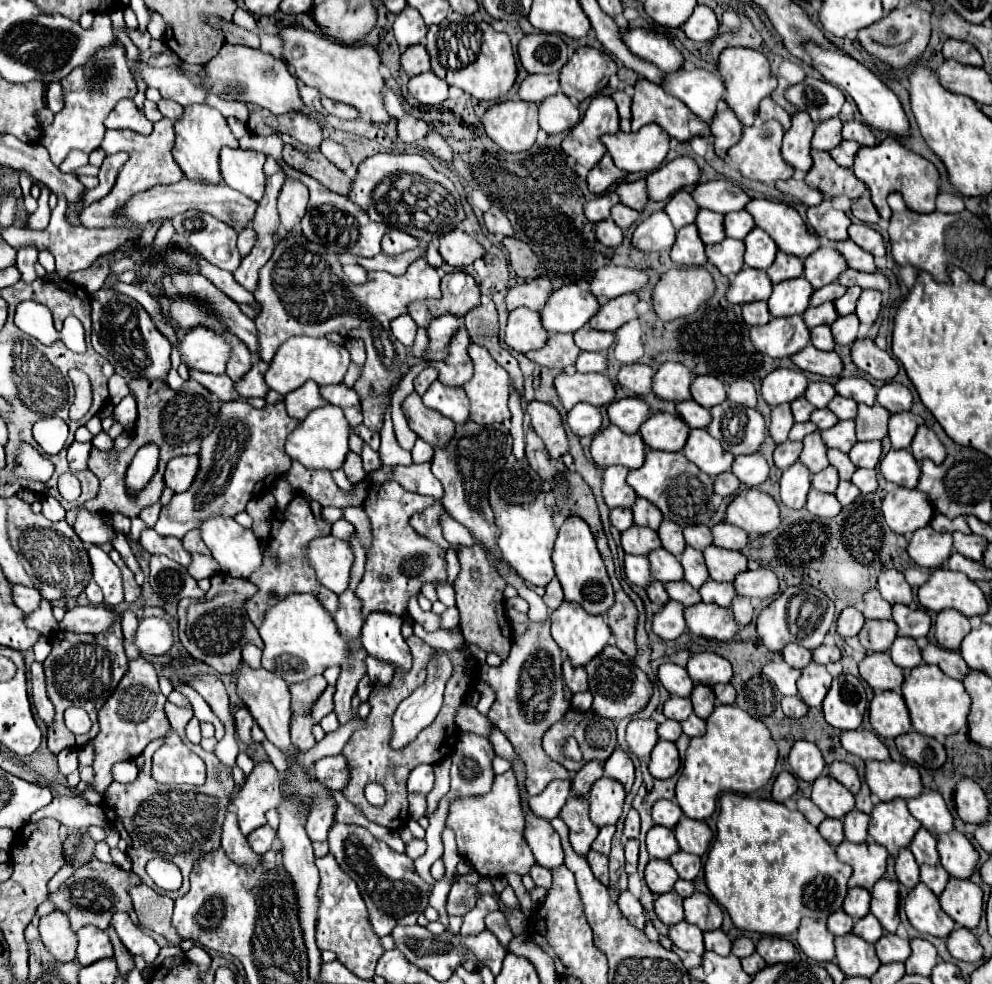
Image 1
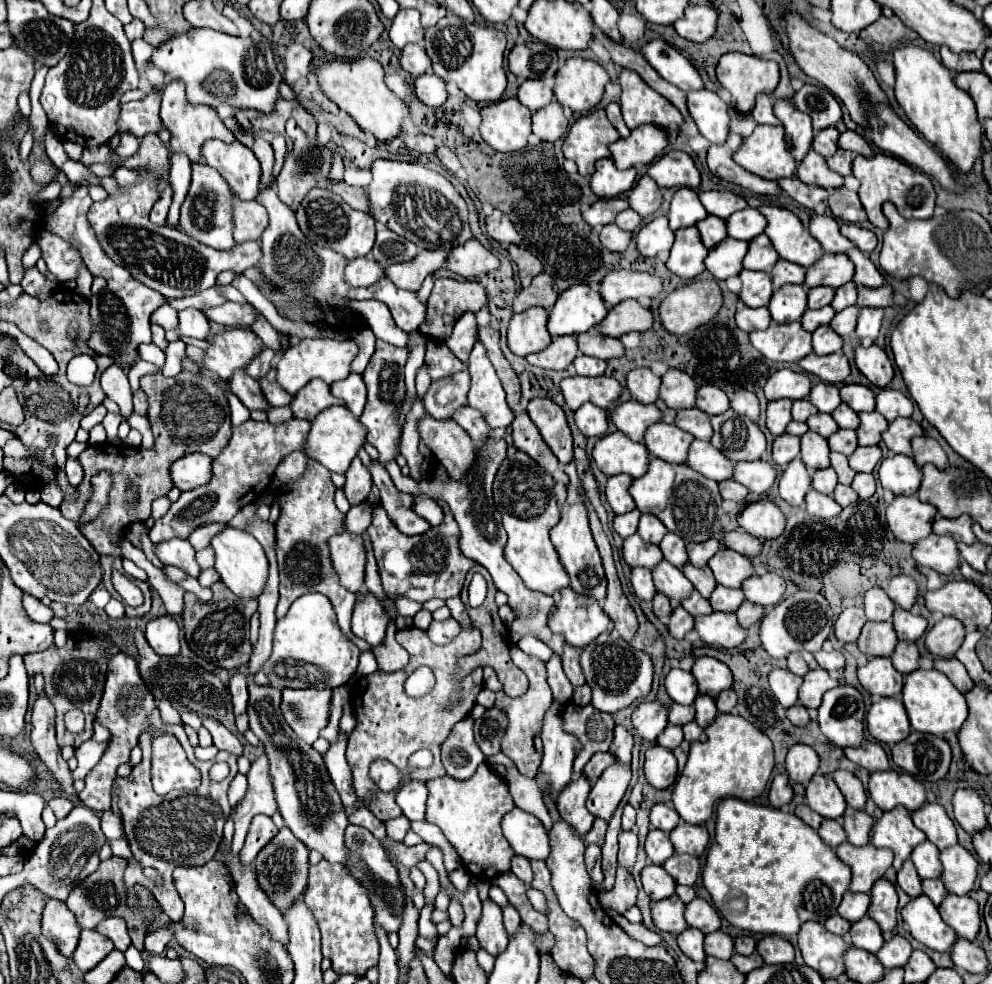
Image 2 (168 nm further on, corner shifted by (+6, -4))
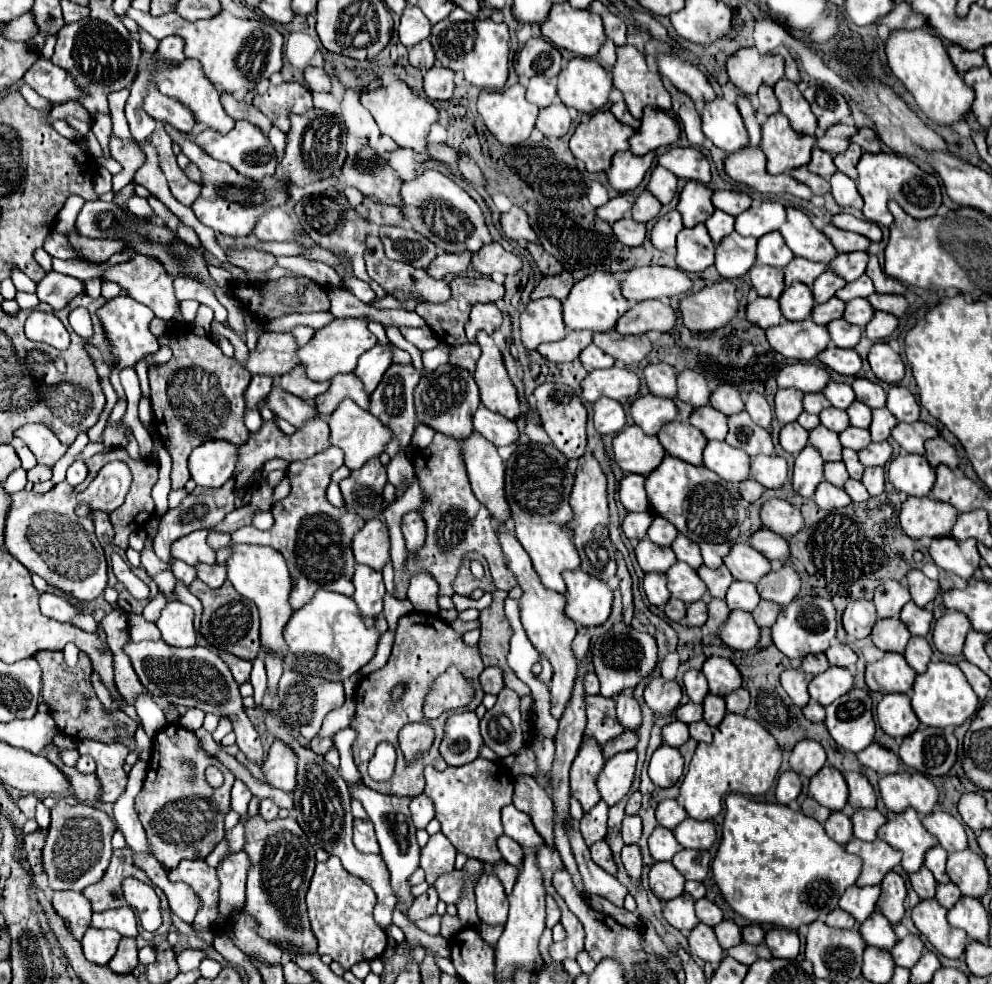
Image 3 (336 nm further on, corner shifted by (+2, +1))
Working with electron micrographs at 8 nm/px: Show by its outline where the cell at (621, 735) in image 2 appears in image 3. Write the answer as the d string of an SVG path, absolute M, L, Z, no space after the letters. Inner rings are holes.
M621 693L617 697L617 719L627 731L637 731L641 727L641 709L633 693Z

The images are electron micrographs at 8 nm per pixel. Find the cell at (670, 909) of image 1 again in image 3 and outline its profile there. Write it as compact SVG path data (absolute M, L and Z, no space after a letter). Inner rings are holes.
M681 893L675 899L663 901L663 917L667 919L669 925L679 929L681 933L689 933L699 923L693 905L695 899L689 897L689 893Z

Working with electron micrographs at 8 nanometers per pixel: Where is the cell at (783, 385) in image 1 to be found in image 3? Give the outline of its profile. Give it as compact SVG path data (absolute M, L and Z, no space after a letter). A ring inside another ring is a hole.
M807 363L785 365L777 375L779 389L795 387L803 393L817 393L827 385L827 381L829 381L827 369L821 365L813 365L813 363L809 363L809 365Z

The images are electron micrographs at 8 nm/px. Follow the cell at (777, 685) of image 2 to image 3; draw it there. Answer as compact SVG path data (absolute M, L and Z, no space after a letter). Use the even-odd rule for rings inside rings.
M785 669L781 673L781 685L797 707L805 707L809 703L807 685L811 679L813 679L813 675L805 673L803 669Z

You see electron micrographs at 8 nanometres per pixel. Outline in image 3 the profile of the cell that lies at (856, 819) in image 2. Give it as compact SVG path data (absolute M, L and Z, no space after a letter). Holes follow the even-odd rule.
M855 809L851 815L853 837L861 841L877 839L877 829L887 821L877 809Z

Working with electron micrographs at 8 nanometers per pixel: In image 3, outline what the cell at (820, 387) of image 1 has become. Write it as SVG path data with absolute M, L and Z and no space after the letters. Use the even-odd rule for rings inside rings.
M829 381L821 393L823 393L823 395L827 397L827 401L829 401L833 407L837 407L837 409L847 409L847 407L855 401L855 393L853 393L851 385L847 385L847 383Z

